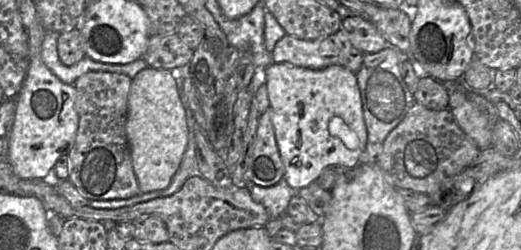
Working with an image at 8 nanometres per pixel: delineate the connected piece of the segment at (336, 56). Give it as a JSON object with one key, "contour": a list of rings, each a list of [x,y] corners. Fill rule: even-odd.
{"contour":[[[343,29],[312,41],[286,34],[276,43],[271,54],[273,63],[291,64],[313,70],[338,65],[355,74],[361,68],[364,58],[364,53],[352,45]]]}

